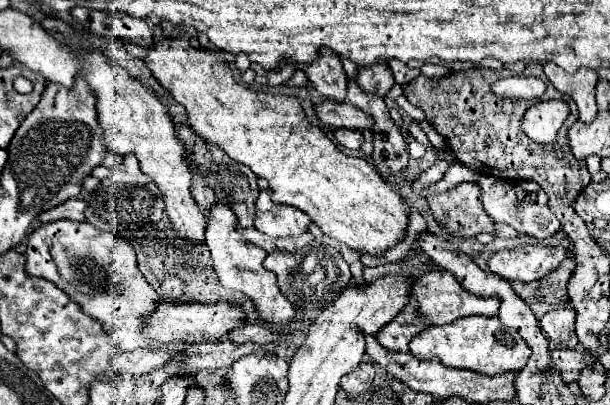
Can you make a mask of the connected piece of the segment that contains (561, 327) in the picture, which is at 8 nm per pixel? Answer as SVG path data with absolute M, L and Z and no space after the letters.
M573 307L545 313L539 321L539 327L543 335L555 345L561 345L565 349L575 349L579 343L575 335L575 309Z

